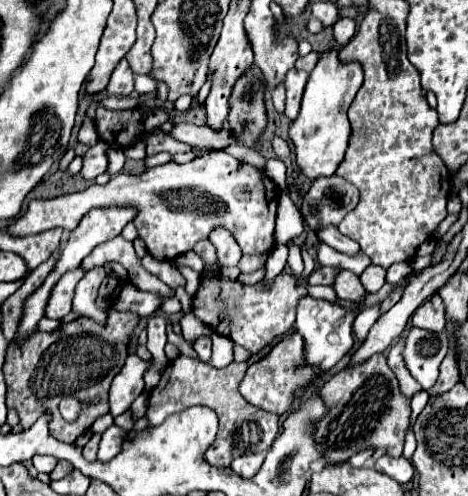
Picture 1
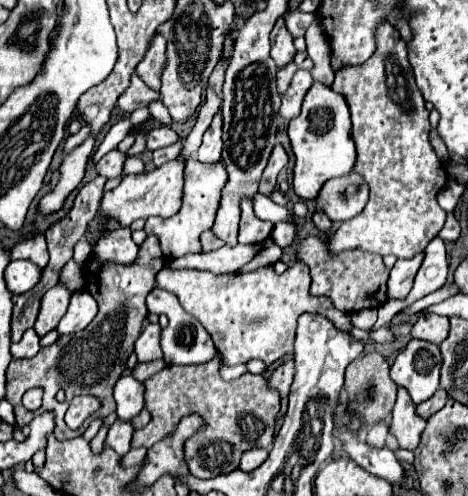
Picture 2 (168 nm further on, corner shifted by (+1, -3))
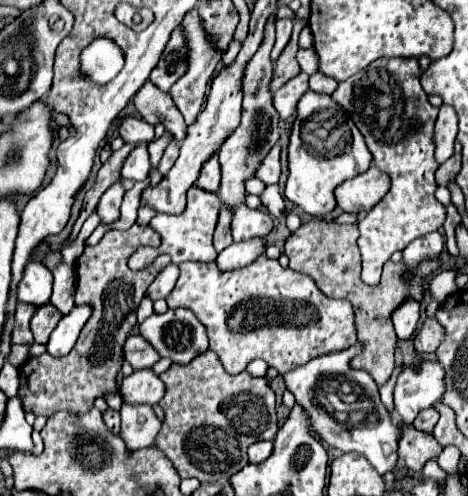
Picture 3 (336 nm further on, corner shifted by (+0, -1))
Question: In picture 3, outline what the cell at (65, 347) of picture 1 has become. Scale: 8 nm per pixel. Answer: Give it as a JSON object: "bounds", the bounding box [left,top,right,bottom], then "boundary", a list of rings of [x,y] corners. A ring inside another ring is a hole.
{"bounds":[19,224,171,416],"boundary":[[[133,224],[129,230],[109,230],[101,238],[97,246],[85,246],[83,254],[75,262],[77,270],[77,294],[75,302],[91,302],[91,320],[83,326],[77,344],[63,358],[53,358],[49,354],[41,354],[21,366],[21,388],[19,396],[23,398],[23,408],[33,414],[51,416],[57,410],[89,410],[95,398],[103,396],[105,390],[117,390],[115,376],[121,370],[123,358],[121,350],[125,338],[135,328],[137,306],[143,300],[149,284],[157,278],[157,274],[171,262],[167,254],[157,256],[157,260],[139,272],[129,270],[127,258],[139,246],[159,246],[161,238],[151,226]]]}

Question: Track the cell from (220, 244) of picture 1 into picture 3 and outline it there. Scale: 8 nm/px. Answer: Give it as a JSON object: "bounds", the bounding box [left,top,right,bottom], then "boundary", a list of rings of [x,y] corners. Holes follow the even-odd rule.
{"bounds":[219,22,279,208],"boundary":[[[269,22],[265,28],[265,42],[257,50],[257,54],[251,58],[245,78],[243,78],[243,118],[239,128],[223,142],[219,150],[219,162],[221,162],[221,188],[219,198],[229,206],[235,208],[243,204],[245,200],[245,180],[255,176],[255,168],[261,164],[261,158],[271,150],[271,146],[279,140],[279,114],[273,108],[273,96],[269,92],[269,84],[273,78],[273,64],[269,60],[271,48],[275,42],[275,22]]]}

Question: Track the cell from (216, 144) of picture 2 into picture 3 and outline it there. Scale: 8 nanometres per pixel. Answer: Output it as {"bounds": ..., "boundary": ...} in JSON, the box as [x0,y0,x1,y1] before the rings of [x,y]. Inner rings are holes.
{"bounds":[197,154,221,192],"boundary":[[[215,154],[213,158],[209,158],[209,162],[205,162],[201,176],[197,180],[197,186],[205,192],[219,192],[219,180],[221,180],[221,168]]]}

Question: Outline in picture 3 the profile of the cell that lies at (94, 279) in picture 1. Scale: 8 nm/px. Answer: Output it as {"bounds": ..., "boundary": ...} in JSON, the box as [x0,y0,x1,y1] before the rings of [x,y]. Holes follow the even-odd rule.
{"bounds":[47,306,91,356],"boundary":[[[75,306],[71,310],[71,314],[63,316],[57,324],[57,328],[51,332],[51,338],[47,342],[47,352],[51,356],[67,356],[71,352],[71,348],[77,342],[77,336],[81,332],[81,328],[85,326],[85,322],[91,316],[91,308],[89,306]]]}

